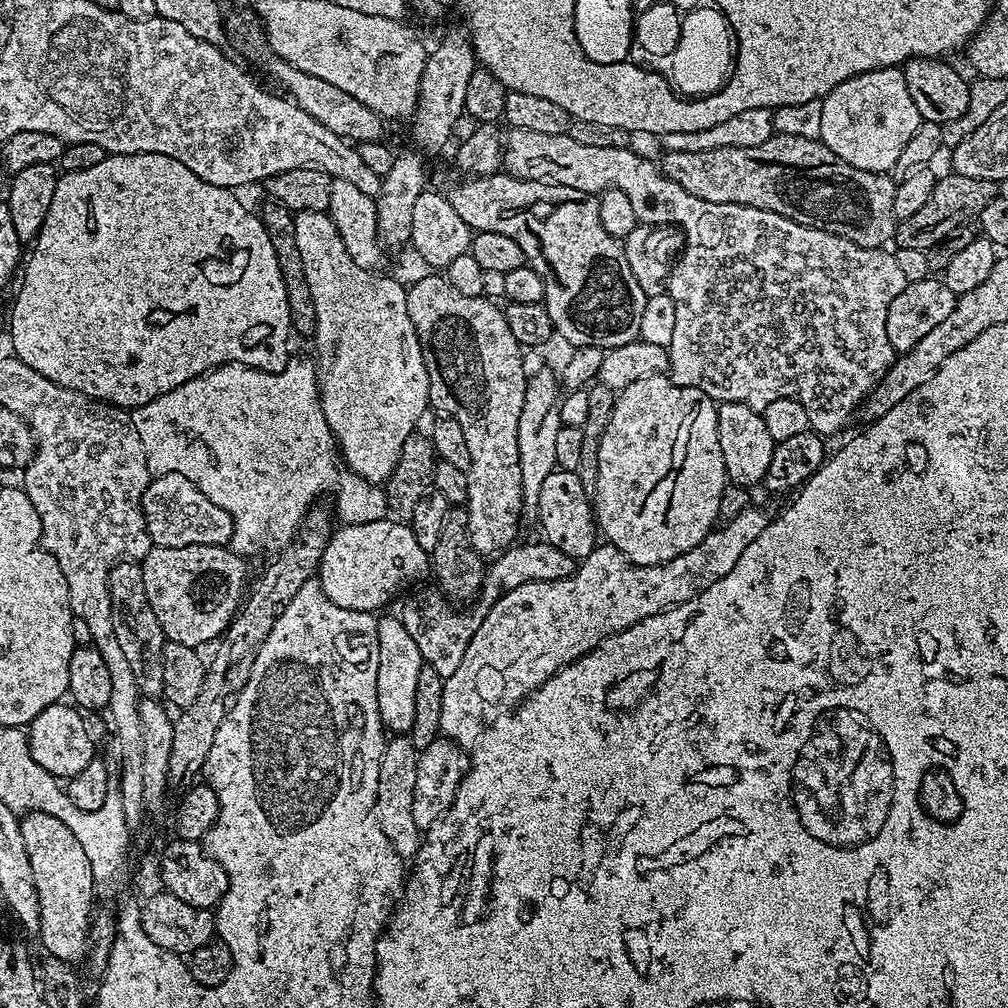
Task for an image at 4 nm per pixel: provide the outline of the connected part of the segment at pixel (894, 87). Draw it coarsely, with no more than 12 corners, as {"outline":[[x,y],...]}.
{"outline":[[899,67],[823,97],[818,138],[891,173],[921,122]]}

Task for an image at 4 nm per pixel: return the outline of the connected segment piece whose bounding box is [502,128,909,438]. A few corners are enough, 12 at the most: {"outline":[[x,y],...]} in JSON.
{"outline":[[511,129],[502,168],[678,226],[670,378],[829,438],[898,353],[891,251]]}

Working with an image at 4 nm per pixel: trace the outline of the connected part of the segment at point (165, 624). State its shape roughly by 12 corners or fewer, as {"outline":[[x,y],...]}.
{"outline":[[223,544],[154,546],[139,561],[171,643],[219,641],[249,587]]}

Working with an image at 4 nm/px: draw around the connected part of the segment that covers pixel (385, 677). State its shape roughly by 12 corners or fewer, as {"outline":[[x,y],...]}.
{"outline":[[399,615],[376,622],[378,714],[408,734],[426,665]]}

